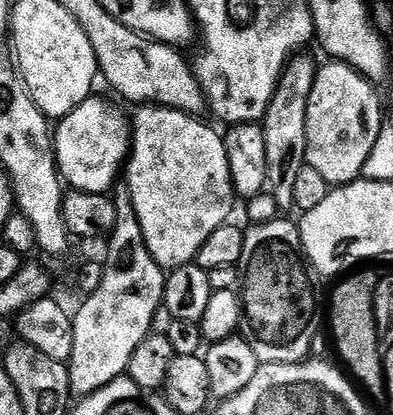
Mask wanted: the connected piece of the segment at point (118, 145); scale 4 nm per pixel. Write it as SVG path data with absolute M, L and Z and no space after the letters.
M97 98L85 99L56 124L55 154L58 172L66 184L80 185L83 193L103 195L114 190L117 174L122 174L131 154L131 119L115 104Z

